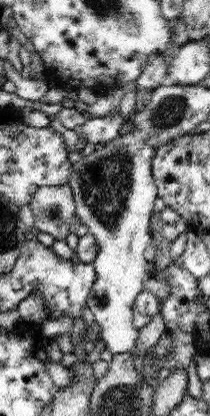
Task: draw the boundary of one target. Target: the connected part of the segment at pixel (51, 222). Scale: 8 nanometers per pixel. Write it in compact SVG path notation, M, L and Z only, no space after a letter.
M69 185L41 187L30 207L34 215L34 226L38 232L51 235L54 240L65 240L70 233L71 221L75 215L75 201Z

